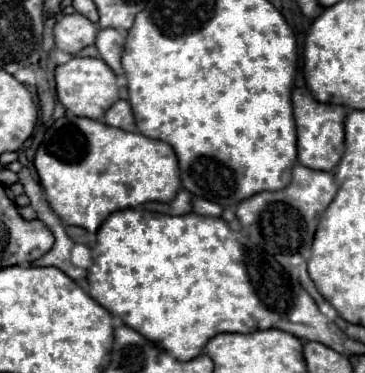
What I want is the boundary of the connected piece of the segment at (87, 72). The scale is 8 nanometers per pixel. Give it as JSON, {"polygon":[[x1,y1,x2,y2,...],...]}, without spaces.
{"polygon":[[72,57,68,63,56,67,56,93,58,93,58,101,74,115,86,115,88,119,102,119,104,113,120,99,118,97,118,83,116,83,116,75,112,73,112,69,98,57]]}

